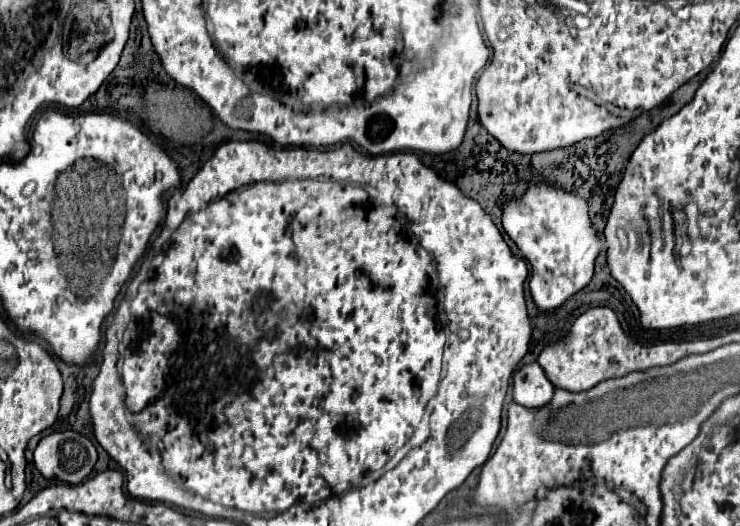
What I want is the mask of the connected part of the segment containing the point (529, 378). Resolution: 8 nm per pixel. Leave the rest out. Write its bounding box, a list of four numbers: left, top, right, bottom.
[512,361,554,409]

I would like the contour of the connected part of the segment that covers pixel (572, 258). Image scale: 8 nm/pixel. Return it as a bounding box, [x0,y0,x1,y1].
[502,183,602,311]

